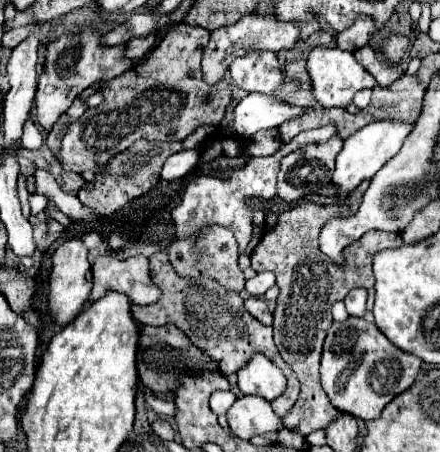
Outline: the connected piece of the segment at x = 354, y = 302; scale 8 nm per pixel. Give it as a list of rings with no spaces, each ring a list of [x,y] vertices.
[[[363,287],[351,289],[351,293],[347,293],[347,297],[345,297],[345,307],[347,307],[349,315],[363,317],[367,311],[367,289],[363,289]]]

